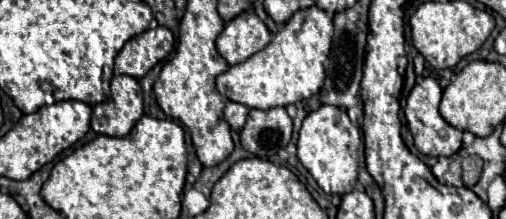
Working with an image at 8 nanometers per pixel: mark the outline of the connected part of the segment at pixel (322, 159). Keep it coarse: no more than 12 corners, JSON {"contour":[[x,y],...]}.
{"contour":[[320,106],[302,122],[298,158],[326,194],[356,186],[360,128]]}

